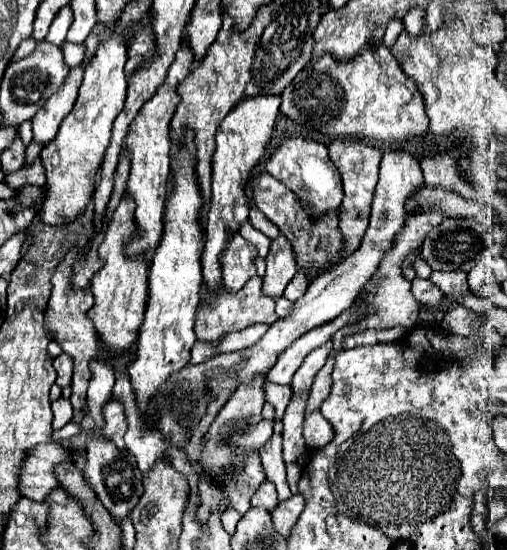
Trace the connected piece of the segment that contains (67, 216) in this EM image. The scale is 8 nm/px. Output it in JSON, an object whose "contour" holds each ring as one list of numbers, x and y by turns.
{"contour":[[129,28,121,34,111,34,109,40,101,42,95,58,85,70,83,84,79,88,79,98,73,110,63,118,59,134,55,140,43,146,41,162,47,176,47,198,37,210,37,218,49,226,59,226,59,222,75,220,89,204,89,198,95,190,95,178,101,166,103,152,111,138,111,126,117,114,123,110,127,78,123,72,127,60,127,34]]}

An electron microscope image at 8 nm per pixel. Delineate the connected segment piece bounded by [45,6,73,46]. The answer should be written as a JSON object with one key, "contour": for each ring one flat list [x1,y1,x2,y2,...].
{"contour":[[69,6,61,8,61,10,57,12,57,16,55,16,55,20,53,20,53,24,51,24,49,34,47,34,45,40,51,42,51,44,55,44,55,46,61,46,61,44,65,42,65,34,67,34,71,22,73,22,71,8,69,8]]}

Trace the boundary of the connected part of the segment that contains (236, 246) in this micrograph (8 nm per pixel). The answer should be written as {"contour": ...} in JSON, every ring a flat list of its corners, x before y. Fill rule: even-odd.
{"contour":[[235,234,235,236,229,240,229,244,227,244,225,252,223,252,221,268,223,268,223,288,225,288,227,292,239,292,239,290,243,288,243,284,245,284,251,276,255,276,255,266,253,266,253,262,247,262,247,266,243,266,241,260,239,260,239,250,241,250,243,246,247,246,247,242,245,242,239,234]]}

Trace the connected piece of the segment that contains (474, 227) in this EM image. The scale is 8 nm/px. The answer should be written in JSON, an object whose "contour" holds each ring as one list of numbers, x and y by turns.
{"contour":[[445,218,439,226,435,226,427,240,423,240,421,246,421,258,433,268,433,270,463,270,467,272,481,250,487,246,487,230,477,218]]}

